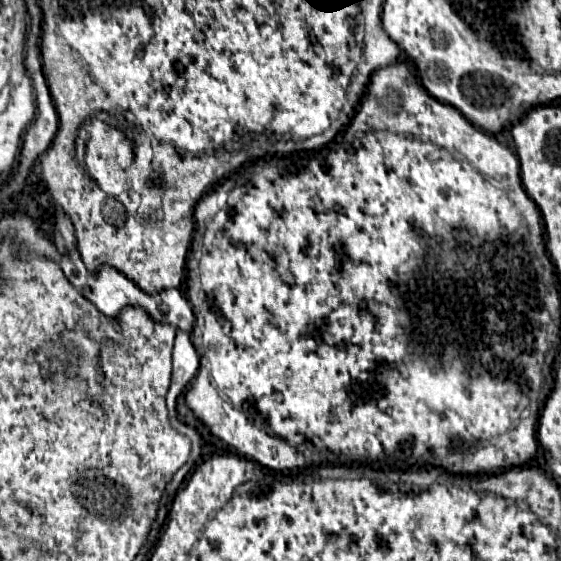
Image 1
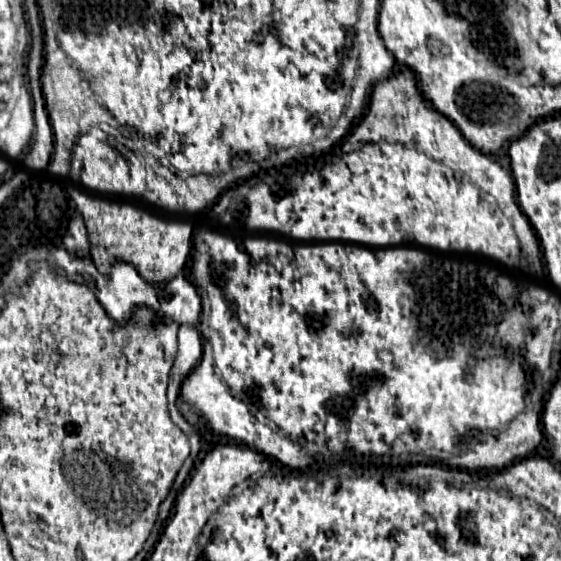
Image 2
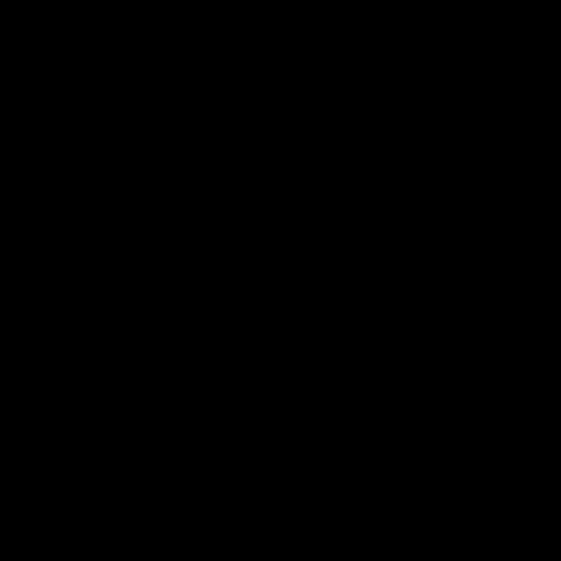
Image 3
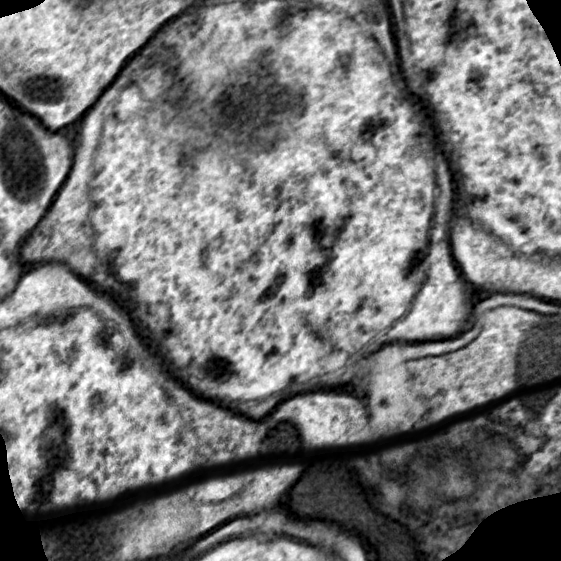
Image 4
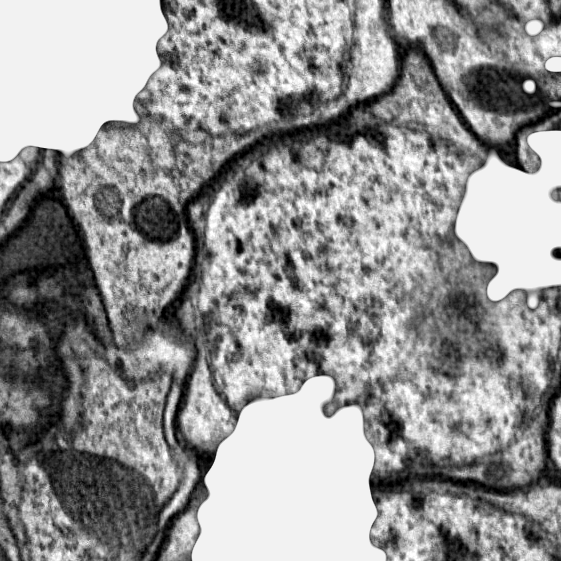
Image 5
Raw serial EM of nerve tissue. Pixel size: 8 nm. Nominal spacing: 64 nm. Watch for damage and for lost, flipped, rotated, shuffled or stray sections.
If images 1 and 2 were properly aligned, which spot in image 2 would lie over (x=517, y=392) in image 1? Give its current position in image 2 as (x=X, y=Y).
(x=521, y=377)

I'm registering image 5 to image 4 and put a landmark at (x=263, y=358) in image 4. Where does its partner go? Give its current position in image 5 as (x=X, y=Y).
(x=238, y=237)

